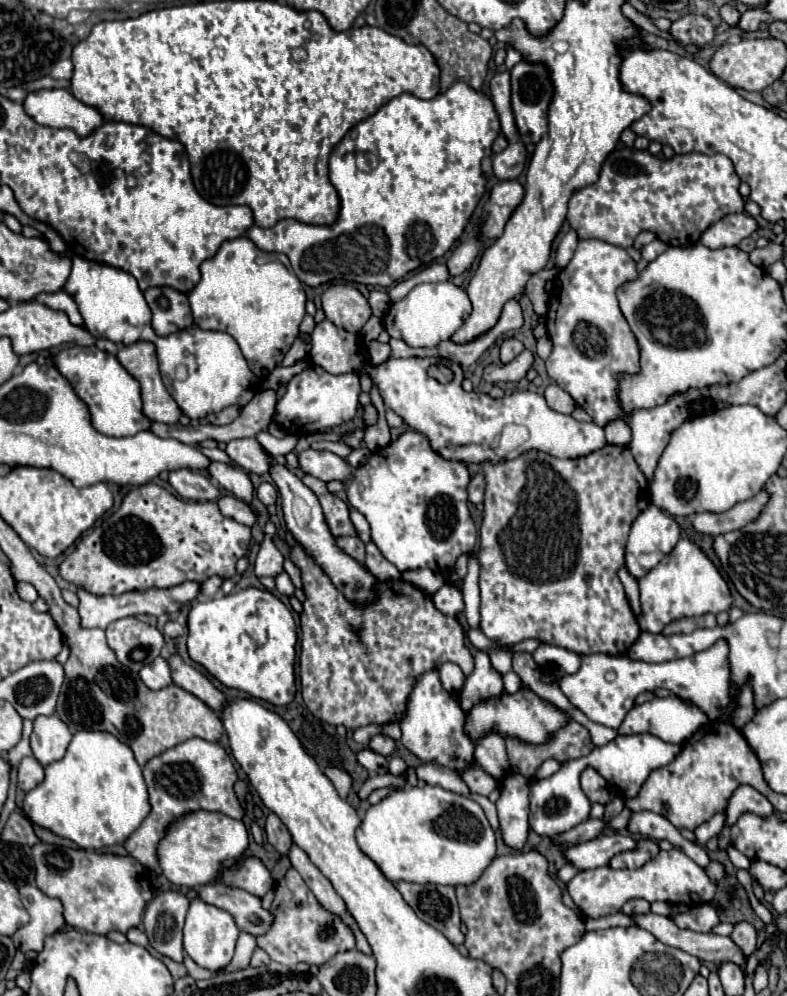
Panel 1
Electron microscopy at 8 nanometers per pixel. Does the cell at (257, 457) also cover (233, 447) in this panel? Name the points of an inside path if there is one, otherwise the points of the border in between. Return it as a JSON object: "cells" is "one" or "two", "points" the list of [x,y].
{"cells":"one","points":[[237,443]]}

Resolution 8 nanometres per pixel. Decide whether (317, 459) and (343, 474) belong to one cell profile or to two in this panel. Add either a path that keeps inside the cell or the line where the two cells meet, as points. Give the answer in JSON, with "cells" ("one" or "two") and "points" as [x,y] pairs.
{"cells":"one","points":[[331,459]]}

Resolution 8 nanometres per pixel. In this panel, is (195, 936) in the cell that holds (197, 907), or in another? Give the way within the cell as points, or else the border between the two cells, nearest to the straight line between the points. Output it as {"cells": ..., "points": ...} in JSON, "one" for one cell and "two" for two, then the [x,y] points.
{"cells":"one","points":[[200,922]]}

